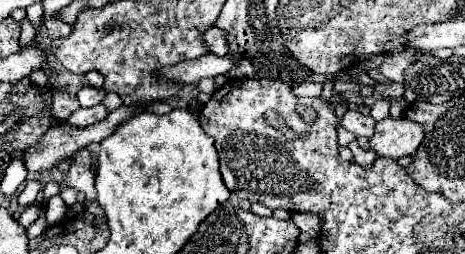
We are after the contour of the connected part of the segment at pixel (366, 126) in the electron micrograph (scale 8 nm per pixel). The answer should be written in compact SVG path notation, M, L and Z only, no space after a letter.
M347 111L343 119L341 119L341 123L343 123L343 127L347 129L347 131L351 131L353 135L357 135L357 137L371 137L373 135L373 129L375 129L375 119L370 115L363 115L357 111Z

